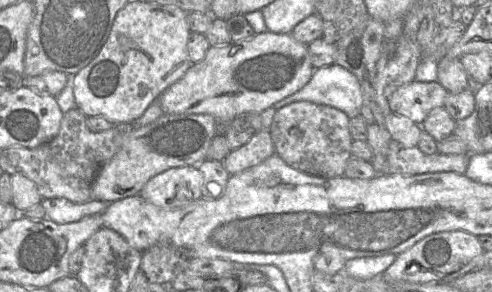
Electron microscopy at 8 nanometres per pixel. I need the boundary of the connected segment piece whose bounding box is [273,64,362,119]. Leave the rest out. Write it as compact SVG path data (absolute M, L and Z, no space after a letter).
M332 64L315 69L311 80L302 89L275 103L276 110L297 101L309 101L316 104L327 105L345 112L349 118L360 114L362 106L362 90L357 77L344 67Z

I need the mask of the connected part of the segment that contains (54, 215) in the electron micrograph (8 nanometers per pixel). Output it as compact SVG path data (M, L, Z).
M47 198L41 201L46 211L46 218L58 223L77 222L84 217L102 214L110 203L90 200L86 203L75 203L65 198Z

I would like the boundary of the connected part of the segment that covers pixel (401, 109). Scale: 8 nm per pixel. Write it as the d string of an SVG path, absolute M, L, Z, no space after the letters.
M416 80L401 86L390 97L389 109L421 125L430 111L444 106L448 91L438 82Z

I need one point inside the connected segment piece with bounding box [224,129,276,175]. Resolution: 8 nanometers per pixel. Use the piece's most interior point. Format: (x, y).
(261, 146)

